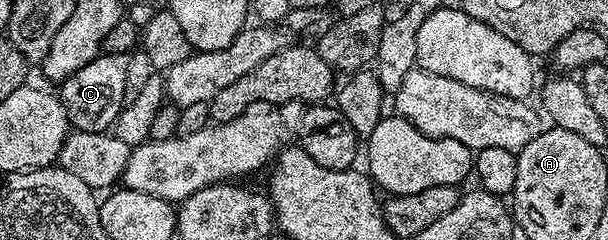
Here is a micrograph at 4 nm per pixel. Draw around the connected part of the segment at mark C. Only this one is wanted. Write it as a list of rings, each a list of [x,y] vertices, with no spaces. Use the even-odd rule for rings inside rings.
[[[100,53],[85,68],[73,72],[58,87],[59,99],[67,113],[68,123],[75,130],[97,132],[110,131],[115,125],[115,118],[122,112],[125,100],[125,75],[128,72],[128,55]]]

